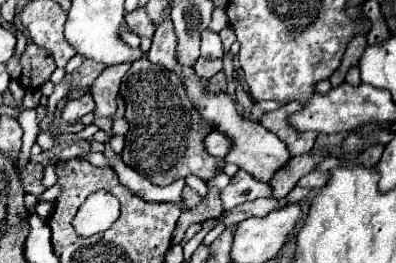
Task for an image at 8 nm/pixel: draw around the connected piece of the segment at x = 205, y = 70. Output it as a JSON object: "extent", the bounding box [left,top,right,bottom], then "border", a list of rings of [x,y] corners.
{"extent":[193,58,221,80],"border":[[[199,58],[193,68],[195,68],[195,72],[197,72],[201,78],[207,78],[207,80],[209,80],[211,76],[215,76],[215,74],[221,70],[221,60],[219,60],[219,58],[217,58],[217,60]]]}

